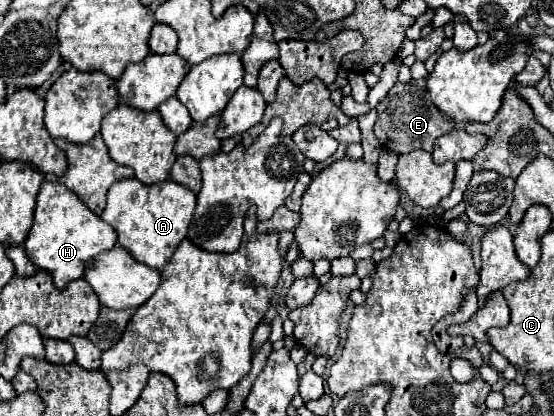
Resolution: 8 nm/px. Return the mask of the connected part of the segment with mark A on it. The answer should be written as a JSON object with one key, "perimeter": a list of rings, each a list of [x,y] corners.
{"perimeter":[[[137,178],[119,180],[107,192],[107,206],[101,218],[115,228],[119,236],[119,244],[151,268],[161,270],[173,252],[177,250],[179,242],[185,238],[189,222],[195,214],[195,194],[173,182],[165,180],[159,184],[143,184]]]}

